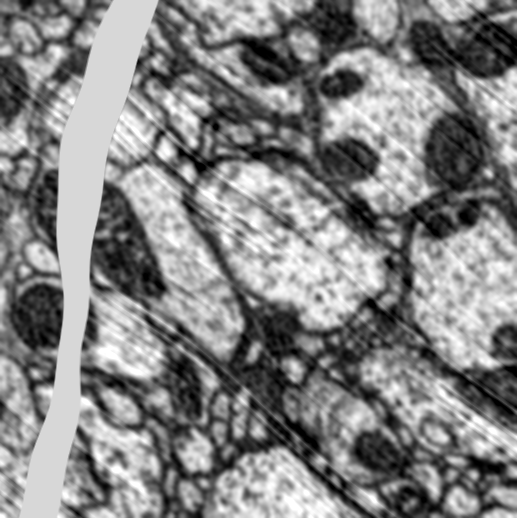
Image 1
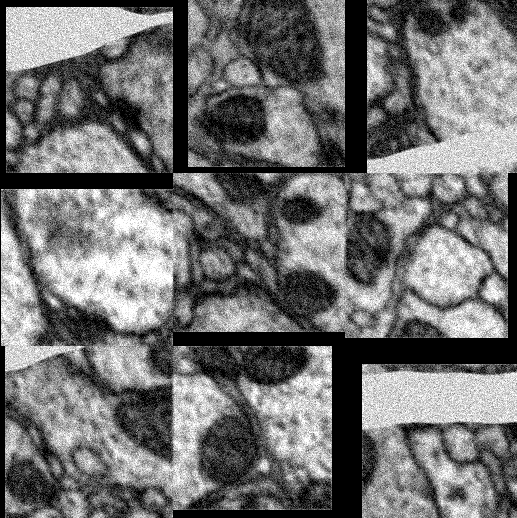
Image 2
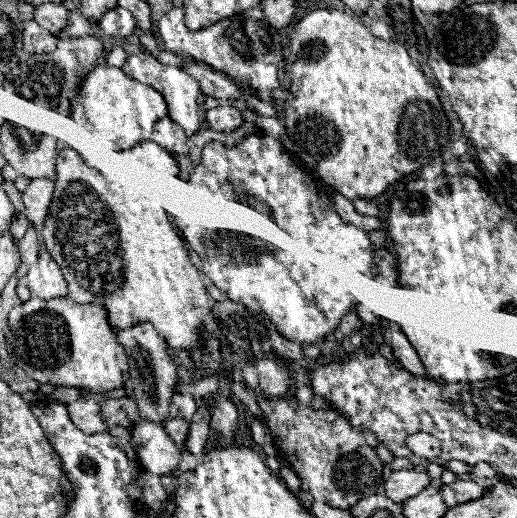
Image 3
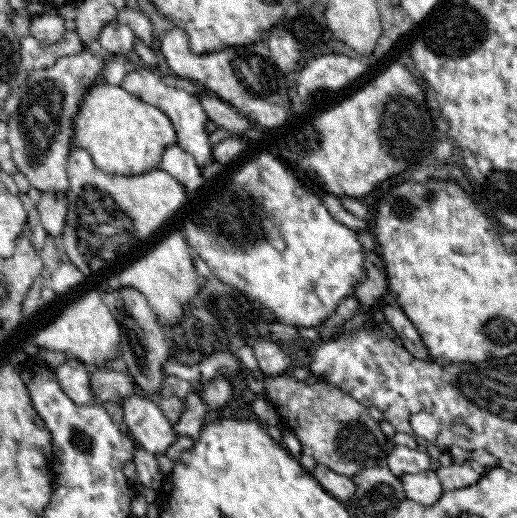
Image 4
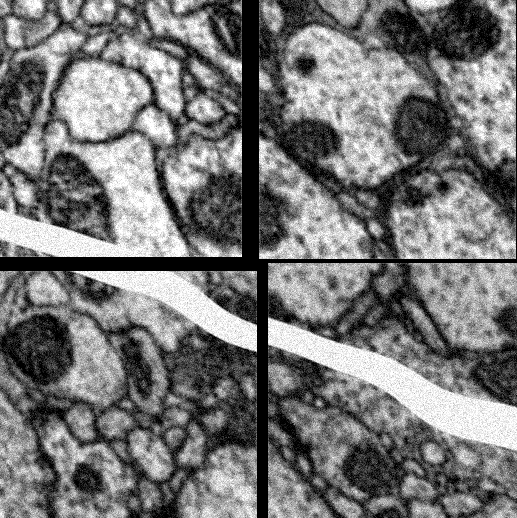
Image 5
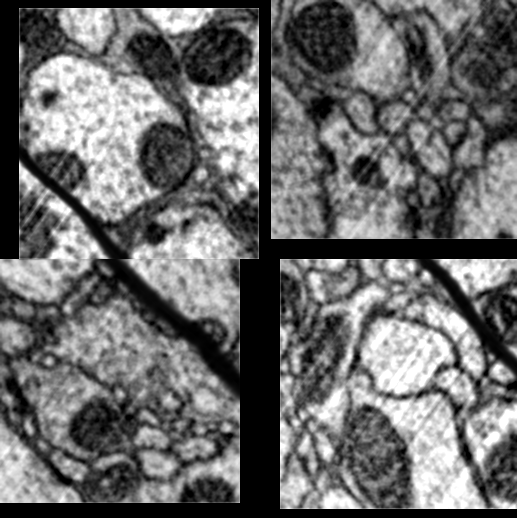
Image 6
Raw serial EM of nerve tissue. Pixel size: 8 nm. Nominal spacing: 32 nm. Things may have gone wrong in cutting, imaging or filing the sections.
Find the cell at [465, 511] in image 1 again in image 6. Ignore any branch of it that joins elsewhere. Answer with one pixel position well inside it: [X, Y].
[157, 464]

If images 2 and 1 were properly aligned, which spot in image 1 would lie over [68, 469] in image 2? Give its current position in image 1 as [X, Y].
[420, 440]

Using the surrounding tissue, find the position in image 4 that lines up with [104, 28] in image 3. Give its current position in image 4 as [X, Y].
[104, 46]

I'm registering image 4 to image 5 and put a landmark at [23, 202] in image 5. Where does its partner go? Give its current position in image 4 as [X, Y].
[51, 233]

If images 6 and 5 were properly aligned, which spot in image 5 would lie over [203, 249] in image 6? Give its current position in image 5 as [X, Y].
[462, 209]

